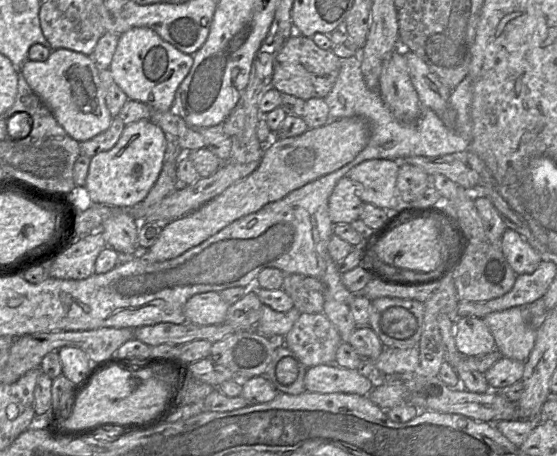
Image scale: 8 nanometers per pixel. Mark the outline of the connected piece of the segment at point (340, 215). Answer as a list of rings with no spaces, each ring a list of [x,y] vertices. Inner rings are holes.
[[[347,176],[336,183],[328,201],[328,210],[335,224],[350,224],[359,219],[364,202],[358,196],[358,184]]]

